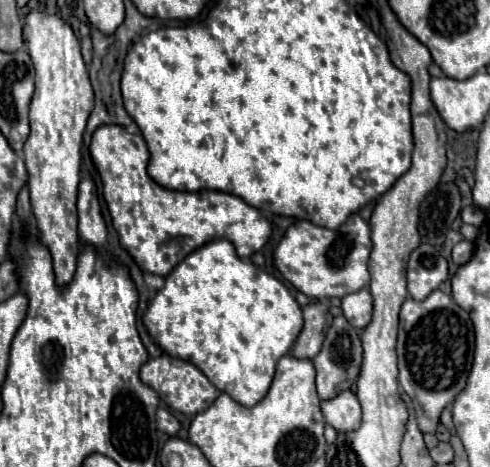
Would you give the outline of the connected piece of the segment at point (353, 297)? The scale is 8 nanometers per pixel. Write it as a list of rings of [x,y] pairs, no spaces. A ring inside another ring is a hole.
[[[361,289],[357,293],[349,293],[341,299],[341,309],[345,319],[355,329],[365,329],[373,317],[373,297],[369,289]]]

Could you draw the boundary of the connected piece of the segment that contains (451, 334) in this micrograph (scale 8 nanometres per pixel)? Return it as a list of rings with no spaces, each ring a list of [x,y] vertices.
[[[439,289],[425,301],[407,299],[399,315],[397,357],[399,385],[415,405],[419,429],[423,433],[435,433],[441,411],[465,389],[465,377],[473,363],[473,323],[469,313]]]

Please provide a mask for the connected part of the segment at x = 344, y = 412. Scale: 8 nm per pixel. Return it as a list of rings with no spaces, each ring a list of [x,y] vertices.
[[[343,391],[333,401],[323,401],[321,411],[325,417],[325,423],[335,427],[339,433],[351,433],[357,431],[361,425],[361,405],[353,391]]]

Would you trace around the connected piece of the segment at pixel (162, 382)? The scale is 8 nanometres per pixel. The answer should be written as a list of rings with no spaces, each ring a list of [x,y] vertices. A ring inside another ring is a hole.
[[[161,355],[155,359],[149,359],[143,367],[141,367],[141,381],[145,385],[149,385],[151,389],[155,389],[155,393],[175,411],[181,411],[185,415],[197,415],[201,411],[205,411],[219,395],[219,391],[215,389],[215,385],[189,361],[183,361],[179,357],[169,357],[169,355]]]

